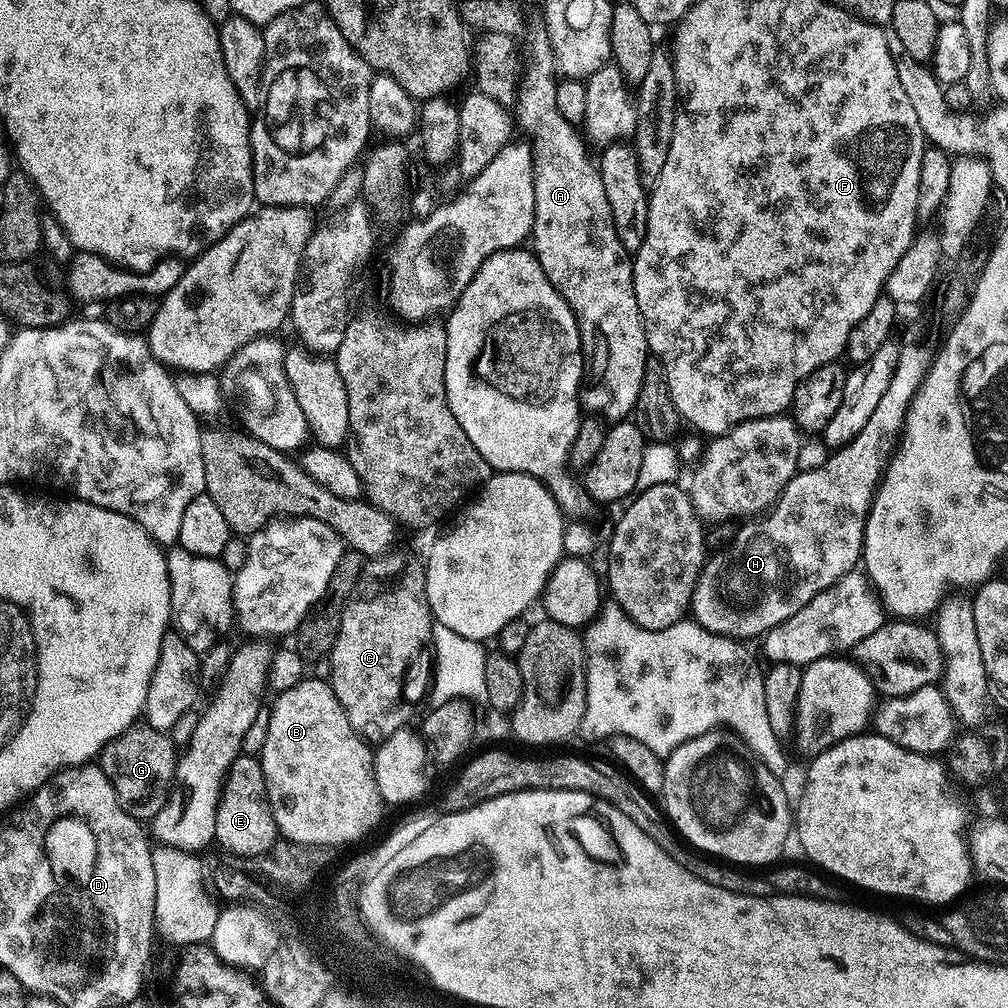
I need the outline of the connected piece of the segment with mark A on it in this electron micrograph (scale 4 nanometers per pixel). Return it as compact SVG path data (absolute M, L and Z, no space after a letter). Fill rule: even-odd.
M541 46L532 52L532 57L528 61L524 60L522 71L516 89L516 102L514 105L514 120L520 128L525 132L527 143L532 149L532 181L534 182L534 226L530 237L530 248L534 253L536 260L542 266L542 270L546 274L546 278L550 278L550 282L554 286L554 290L558 290L558 294L562 294L562 298L570 306L570 310L576 319L578 334L580 335L580 349L584 352L584 378L580 389L580 406L585 413L595 414L597 417L603 418L608 422L619 422L633 415L636 403L638 402L638 390L642 390L642 378L644 377L644 367L650 358L648 343L646 342L646 334L644 333L644 323L640 317L638 310L638 298L634 294L634 282L632 281L632 260L630 253L622 246L622 242L618 242L618 234L614 230L614 218L610 214L610 202L606 202L606 189L602 187L602 178L600 177L600 169L588 157L586 149L586 140L578 131L577 125L566 122L566 118L562 118L562 114L558 114L558 105L554 99L554 90L558 79L558 69L550 55L547 47Z

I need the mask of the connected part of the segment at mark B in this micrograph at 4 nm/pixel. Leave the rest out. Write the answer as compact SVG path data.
M305 678L298 686L279 693L275 699L270 704L269 730L258 759L266 778L268 801L279 835L292 840L288 842L296 846L337 846L362 839L386 811L376 781L373 749L350 726L328 680Z

